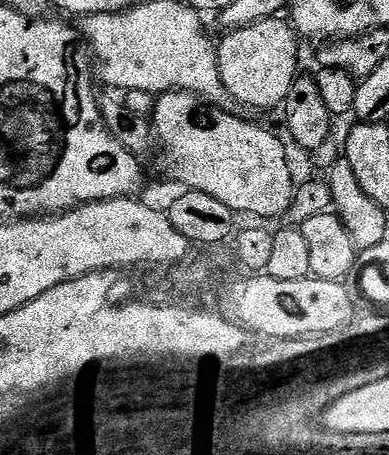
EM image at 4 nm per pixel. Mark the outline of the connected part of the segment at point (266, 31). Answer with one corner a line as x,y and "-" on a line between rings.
284,18
271,20
259,20
245,28
233,28
227,33
224,41
219,41
216,57
222,74
222,82
226,90
241,104
252,108
276,108
283,105
286,94
290,94
290,86
296,81
298,69
296,69
296,40
297,33
291,23

